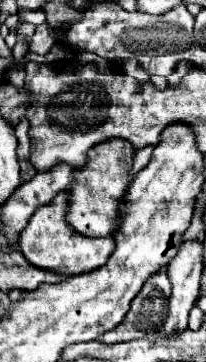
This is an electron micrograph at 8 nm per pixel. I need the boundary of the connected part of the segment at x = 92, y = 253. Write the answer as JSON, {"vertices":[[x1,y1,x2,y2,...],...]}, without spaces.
{"vertices":[[60,192,54,196,54,200,42,208,38,208,28,226,20,232,20,252,26,256,26,260,34,262,36,266,44,266,46,270,54,270,60,274,82,274,82,272,92,272,106,264,106,260,112,256,116,242,114,238,88,238,80,232,76,232,68,222,66,222,66,212,68,212,68,192]]}

